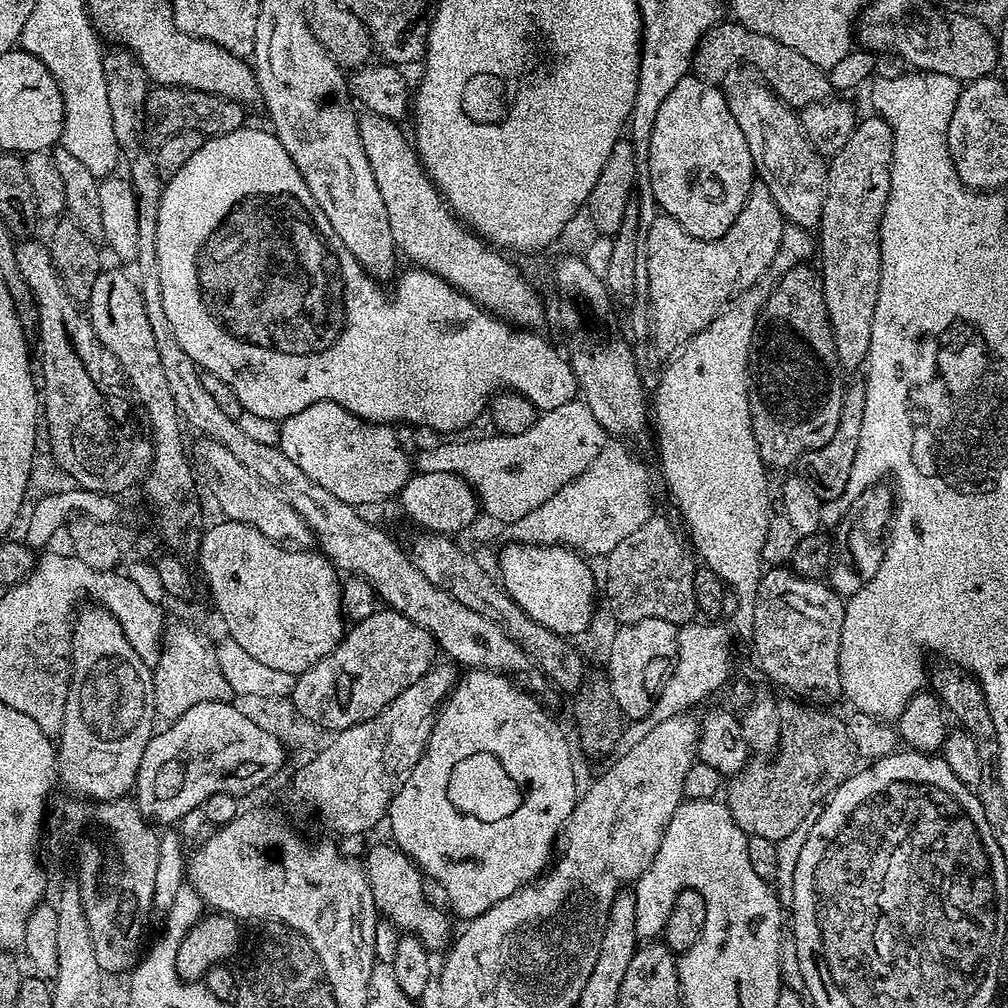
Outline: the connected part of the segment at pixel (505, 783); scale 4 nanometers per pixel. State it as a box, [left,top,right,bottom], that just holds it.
[386,668,578,921]

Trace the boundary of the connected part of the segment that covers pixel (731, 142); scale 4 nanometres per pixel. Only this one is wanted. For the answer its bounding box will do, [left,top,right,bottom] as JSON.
[648,74,757,240]

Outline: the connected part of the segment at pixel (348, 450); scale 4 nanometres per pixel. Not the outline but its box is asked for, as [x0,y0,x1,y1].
[278,402,410,506]

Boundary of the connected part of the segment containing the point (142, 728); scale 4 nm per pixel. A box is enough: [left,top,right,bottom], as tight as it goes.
[56,606,152,802]

